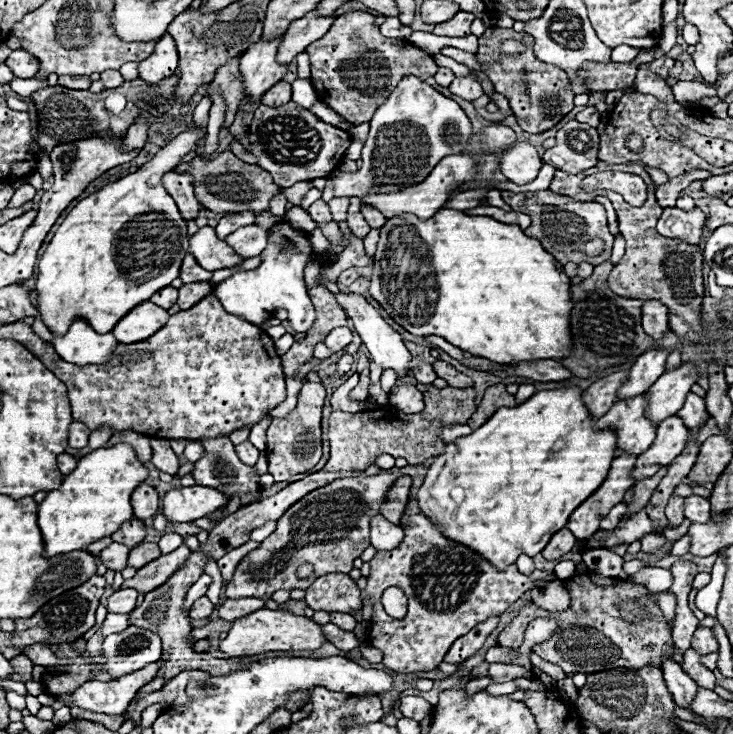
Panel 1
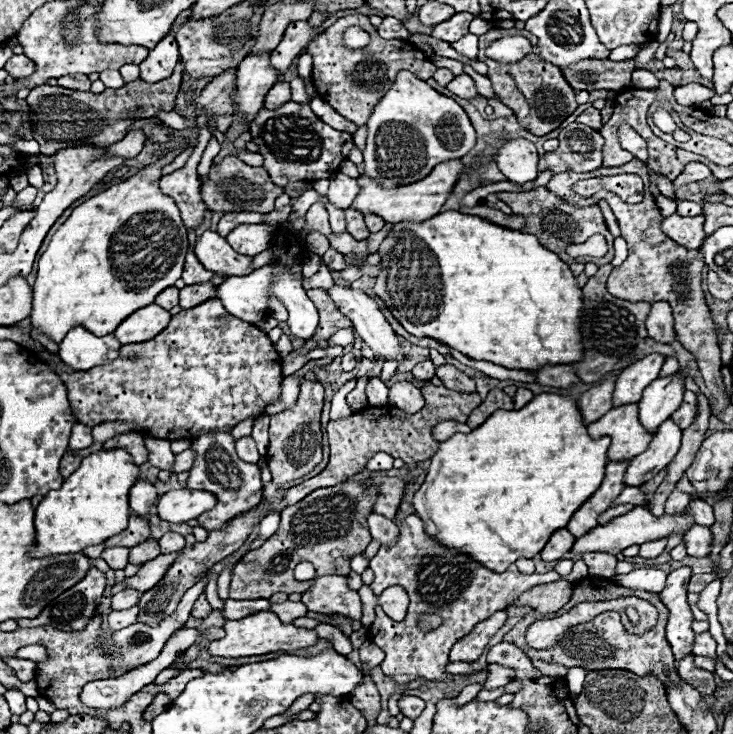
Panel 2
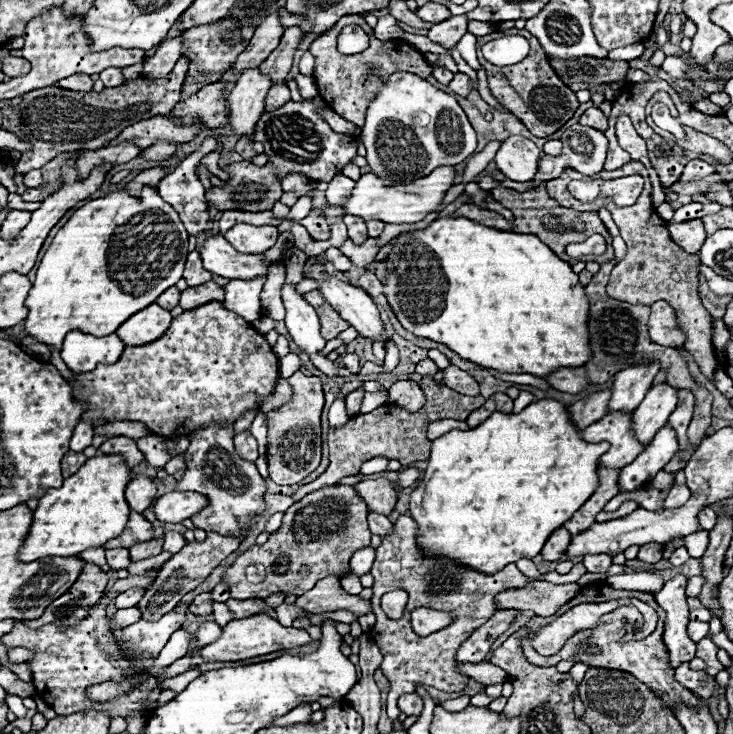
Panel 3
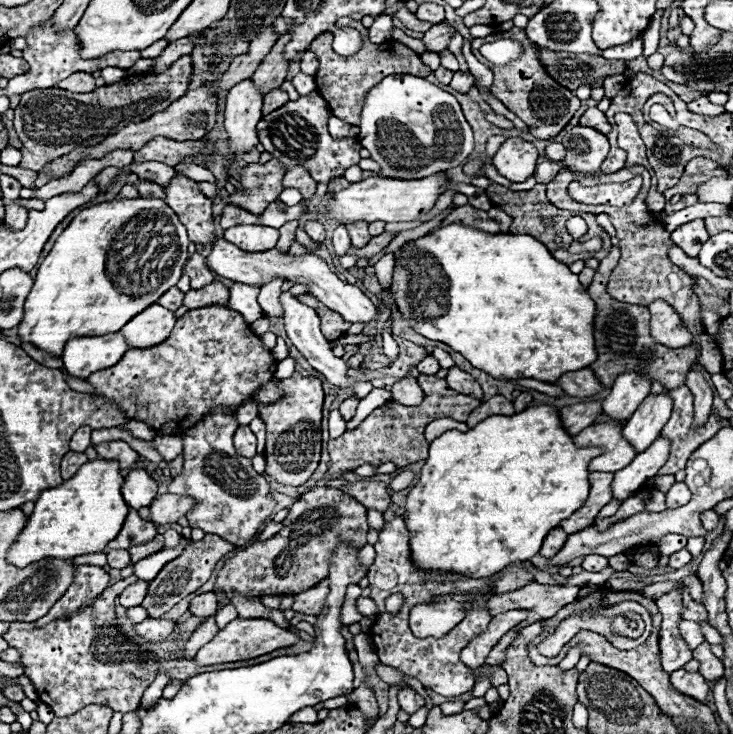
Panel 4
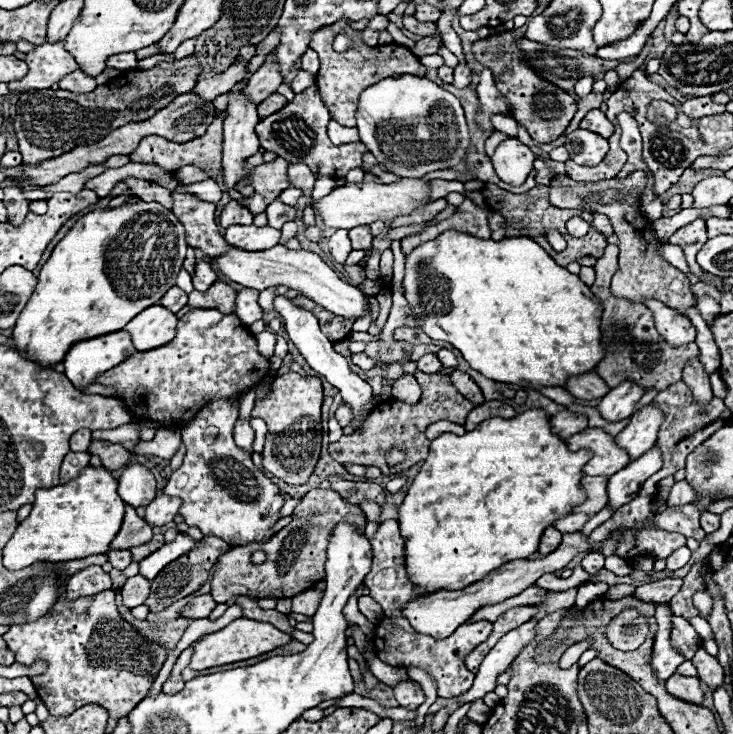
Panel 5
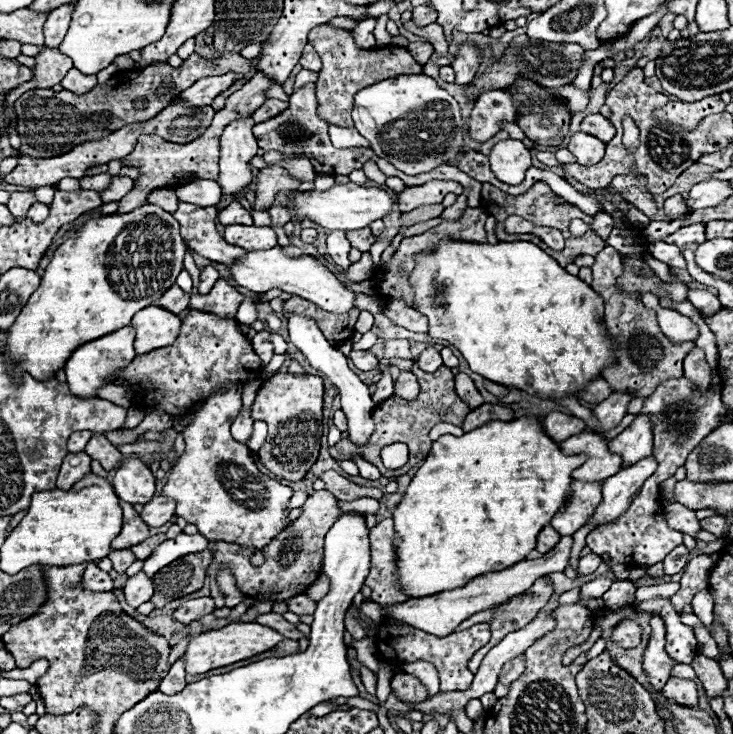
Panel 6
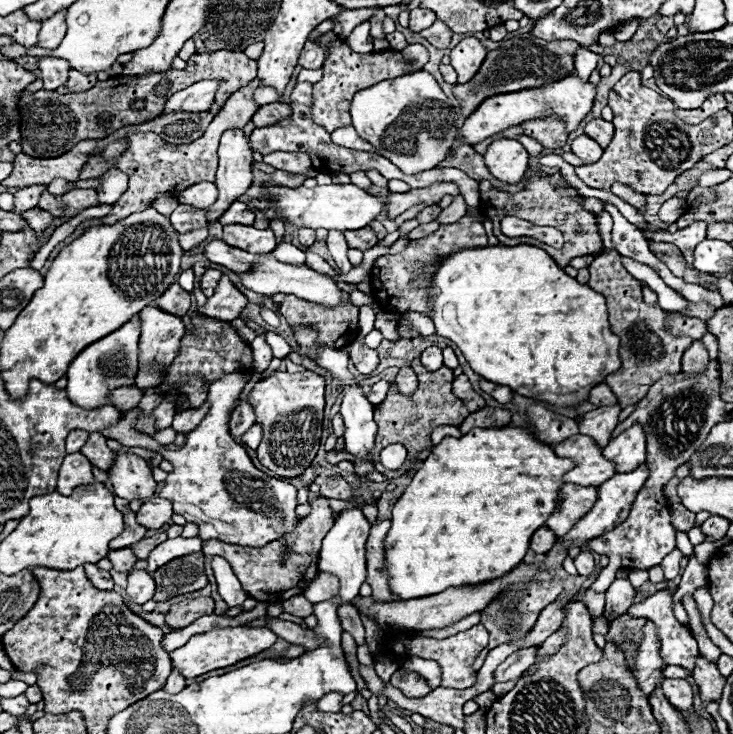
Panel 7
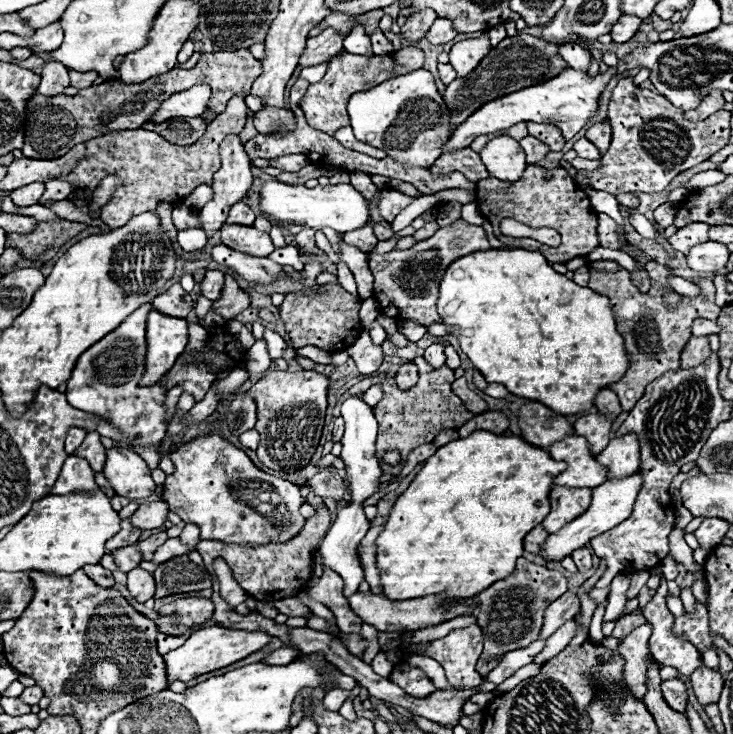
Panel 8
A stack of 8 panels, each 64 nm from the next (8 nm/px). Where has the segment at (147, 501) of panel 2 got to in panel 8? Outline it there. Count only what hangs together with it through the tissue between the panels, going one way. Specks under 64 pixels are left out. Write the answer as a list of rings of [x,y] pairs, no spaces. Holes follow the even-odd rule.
[[[110,448],[104,476],[108,478],[110,486],[116,490],[118,496],[140,500],[152,496],[156,490],[156,484],[150,476],[150,468],[144,464],[144,460],[126,448]]]

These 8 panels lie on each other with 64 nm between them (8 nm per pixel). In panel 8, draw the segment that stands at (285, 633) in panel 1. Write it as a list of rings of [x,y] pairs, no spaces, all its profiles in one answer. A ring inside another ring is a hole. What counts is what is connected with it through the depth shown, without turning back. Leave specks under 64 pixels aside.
[[[210,626],[204,630],[194,632],[186,644],[182,644],[180,648],[164,654],[166,660],[166,672],[168,672],[168,682],[172,680],[194,680],[200,674],[230,666],[258,650],[262,650],[268,642],[272,640],[272,636],[268,632],[246,632],[246,630],[232,630],[232,628],[220,628],[220,626]]]

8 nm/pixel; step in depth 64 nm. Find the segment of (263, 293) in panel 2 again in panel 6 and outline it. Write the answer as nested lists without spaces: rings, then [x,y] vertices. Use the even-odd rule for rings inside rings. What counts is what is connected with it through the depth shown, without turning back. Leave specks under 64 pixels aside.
[[[246,296],[246,300],[238,306],[238,312],[236,312],[236,320],[240,322],[240,324],[246,324],[246,326],[250,326],[254,320],[258,318],[258,310],[256,310],[256,300],[254,298],[250,298],[250,296]],[[274,298],[271,300],[271,307],[274,311],[280,312],[288,318],[288,332],[290,332],[290,342],[306,356],[306,360],[312,364],[312,368],[320,370],[322,374],[326,374],[330,378],[330,382],[340,390],[340,398],[342,398],[342,410],[348,418],[348,436],[354,444],[366,444],[370,438],[370,432],[374,430],[372,424],[372,410],[376,408],[376,404],[372,402],[372,394],[368,390],[368,386],[348,368],[348,358],[336,350],[326,338],[324,334],[318,330],[316,322],[308,316],[300,316],[300,314],[290,314],[284,310],[284,300]]]

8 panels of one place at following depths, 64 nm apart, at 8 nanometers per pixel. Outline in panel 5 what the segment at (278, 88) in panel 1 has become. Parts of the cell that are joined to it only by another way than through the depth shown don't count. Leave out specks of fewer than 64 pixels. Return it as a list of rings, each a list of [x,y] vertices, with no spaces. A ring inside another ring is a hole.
[[[272,94],[272,96],[268,96],[268,98],[258,106],[258,116],[260,116],[260,118],[270,116],[270,114],[278,112],[280,108],[284,108],[284,104],[288,104],[288,100],[286,100],[284,96],[280,96],[280,94]]]

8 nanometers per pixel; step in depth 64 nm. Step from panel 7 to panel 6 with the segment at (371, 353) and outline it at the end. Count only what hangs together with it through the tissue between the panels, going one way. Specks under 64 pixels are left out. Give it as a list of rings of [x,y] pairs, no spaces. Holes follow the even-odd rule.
[[[352,350],[350,360],[352,360],[352,362],[354,362],[354,366],[356,366],[358,370],[362,370],[362,372],[374,370],[374,368],[378,366],[376,356],[374,356],[374,354],[370,354],[368,350],[364,350],[364,352],[354,352],[354,350]]]

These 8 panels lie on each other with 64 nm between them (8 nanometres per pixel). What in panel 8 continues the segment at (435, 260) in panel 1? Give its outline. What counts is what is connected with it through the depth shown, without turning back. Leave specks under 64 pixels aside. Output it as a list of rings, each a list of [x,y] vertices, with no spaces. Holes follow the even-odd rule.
[[[524,248],[484,250],[454,260],[440,282],[438,310],[440,322],[456,328],[452,336],[458,338],[462,352],[488,382],[504,384],[508,392],[542,402],[556,414],[588,410],[596,392],[620,380],[628,368],[624,338],[616,332],[608,298],[554,272],[540,252]]]

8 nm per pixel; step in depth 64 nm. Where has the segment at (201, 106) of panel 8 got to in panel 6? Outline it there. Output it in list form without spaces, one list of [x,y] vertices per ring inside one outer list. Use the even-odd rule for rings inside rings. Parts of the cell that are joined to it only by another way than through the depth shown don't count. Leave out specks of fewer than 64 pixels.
[[[228,72],[228,74],[222,74],[222,76],[200,78],[188,90],[184,90],[178,98],[184,100],[184,102],[188,102],[188,106],[208,106],[208,104],[212,104],[212,100],[220,92],[228,90],[234,80],[236,80],[234,72]]]

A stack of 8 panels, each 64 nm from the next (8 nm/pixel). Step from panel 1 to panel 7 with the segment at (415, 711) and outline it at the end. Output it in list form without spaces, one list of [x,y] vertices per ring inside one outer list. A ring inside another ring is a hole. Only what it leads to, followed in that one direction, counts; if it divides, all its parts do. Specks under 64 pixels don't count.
[[[400,668],[392,674],[390,684],[400,688],[404,692],[404,696],[408,696],[408,698],[424,698],[424,696],[428,696],[428,692],[432,692],[430,686],[426,684],[426,680],[422,680],[416,672],[408,672],[404,668]]]

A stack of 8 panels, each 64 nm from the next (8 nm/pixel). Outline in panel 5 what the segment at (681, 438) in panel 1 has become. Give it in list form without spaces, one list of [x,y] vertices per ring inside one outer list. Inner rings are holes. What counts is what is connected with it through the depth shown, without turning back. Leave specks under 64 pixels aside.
[[[654,446],[646,454],[632,460],[626,468],[612,474],[608,480],[608,506],[614,510],[624,506],[628,502],[626,498],[636,494],[642,488],[644,480],[648,480],[648,476],[656,474],[656,470],[660,468],[662,468],[662,452],[658,446]]]

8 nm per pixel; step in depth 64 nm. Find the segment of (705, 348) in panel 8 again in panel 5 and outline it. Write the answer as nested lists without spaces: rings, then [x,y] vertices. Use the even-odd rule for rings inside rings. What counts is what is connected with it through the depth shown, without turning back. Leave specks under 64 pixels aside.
[[[698,358],[690,360],[684,368],[684,382],[688,384],[688,388],[692,390],[692,396],[696,398],[696,402],[700,404],[700,408],[704,410],[708,406],[708,402],[714,398],[712,396],[712,388],[710,388],[710,380],[708,380],[708,372],[704,372],[704,366],[700,364]]]

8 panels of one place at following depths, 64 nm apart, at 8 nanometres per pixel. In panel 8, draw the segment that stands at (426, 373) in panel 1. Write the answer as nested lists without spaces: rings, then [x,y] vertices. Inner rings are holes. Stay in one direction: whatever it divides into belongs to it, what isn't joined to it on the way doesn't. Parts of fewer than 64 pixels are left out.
[[[432,344],[432,346],[428,346],[426,352],[424,352],[424,358],[426,358],[426,362],[428,362],[432,368],[444,366],[444,360],[446,360],[446,356],[444,356],[444,346],[442,346],[442,344]]]

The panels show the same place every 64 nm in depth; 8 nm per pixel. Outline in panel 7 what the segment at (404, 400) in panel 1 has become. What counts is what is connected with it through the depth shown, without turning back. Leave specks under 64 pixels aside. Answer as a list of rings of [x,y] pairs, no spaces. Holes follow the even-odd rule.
[[[410,366],[400,368],[400,372],[396,376],[396,388],[400,394],[408,394],[408,396],[418,390],[418,380],[416,380],[416,374]]]

